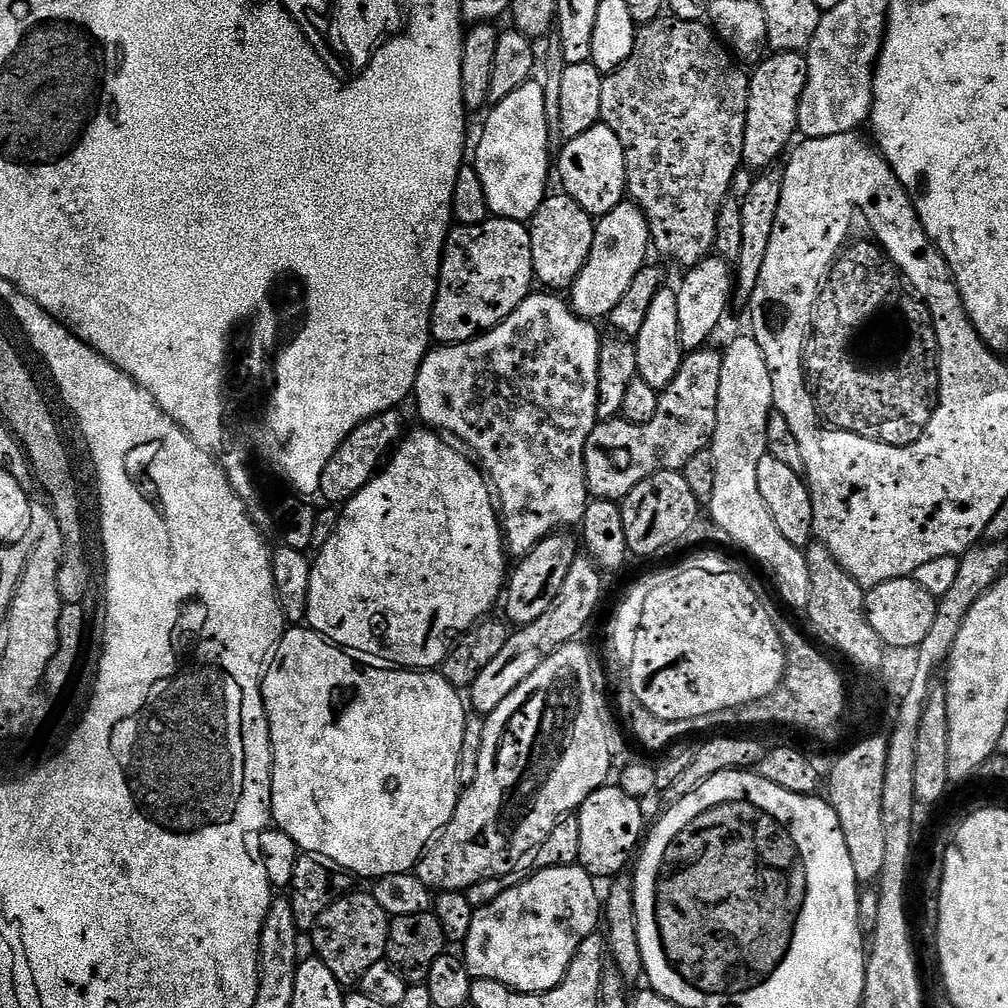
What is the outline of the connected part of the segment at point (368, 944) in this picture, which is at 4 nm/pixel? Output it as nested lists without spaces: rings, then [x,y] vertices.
[[[353,890],[333,899],[310,929],[315,955],[341,986],[355,985],[374,962],[385,959],[388,954],[389,914],[371,894],[360,891]]]

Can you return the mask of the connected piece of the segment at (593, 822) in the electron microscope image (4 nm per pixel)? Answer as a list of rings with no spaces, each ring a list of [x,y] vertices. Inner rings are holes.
[[[619,786],[599,788],[597,792],[590,794],[590,798],[586,798],[586,802],[578,810],[578,815],[582,826],[580,864],[589,876],[612,878],[627,869],[624,867],[627,866],[628,859],[630,864],[646,832],[644,812],[640,808],[643,808],[641,801],[630,798],[630,794],[626,794]]]

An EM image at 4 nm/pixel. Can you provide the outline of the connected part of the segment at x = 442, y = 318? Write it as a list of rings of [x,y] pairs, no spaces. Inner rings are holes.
[[[489,218],[480,224],[453,227],[440,260],[440,280],[436,283],[436,301],[432,307],[433,341],[440,346],[465,344],[480,333],[490,331],[527,298],[533,291],[532,284],[532,234],[527,223]]]

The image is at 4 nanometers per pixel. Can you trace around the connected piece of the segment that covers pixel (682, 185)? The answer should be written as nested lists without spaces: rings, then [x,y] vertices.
[[[671,14],[661,15],[659,20],[652,20],[637,31],[634,50],[622,66],[607,73],[602,82],[602,110],[600,118],[604,125],[614,134],[618,134],[618,142],[622,142],[622,150],[626,158],[627,195],[644,211],[648,220],[648,231],[651,243],[660,252],[665,252],[685,269],[693,268],[713,251],[716,242],[716,213],[724,197],[729,195],[732,179],[736,171],[742,168],[744,158],[744,127],[746,126],[746,110],[748,109],[749,77],[739,68],[741,65],[734,59],[733,53],[718,39],[715,31],[707,23],[698,20],[679,20]]]

